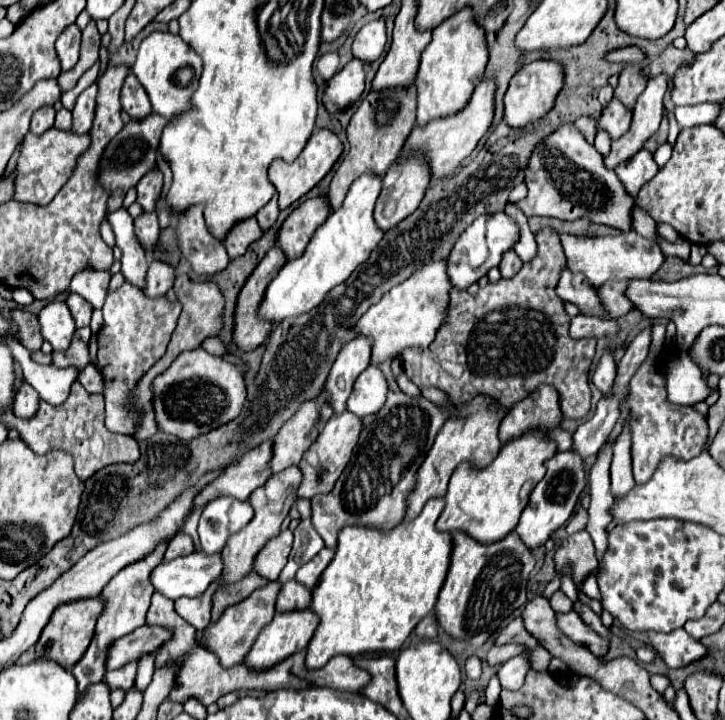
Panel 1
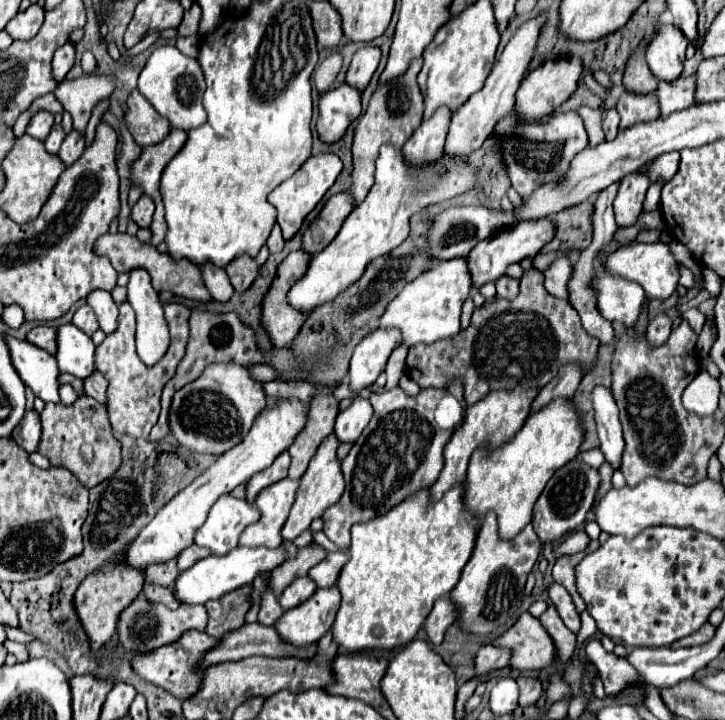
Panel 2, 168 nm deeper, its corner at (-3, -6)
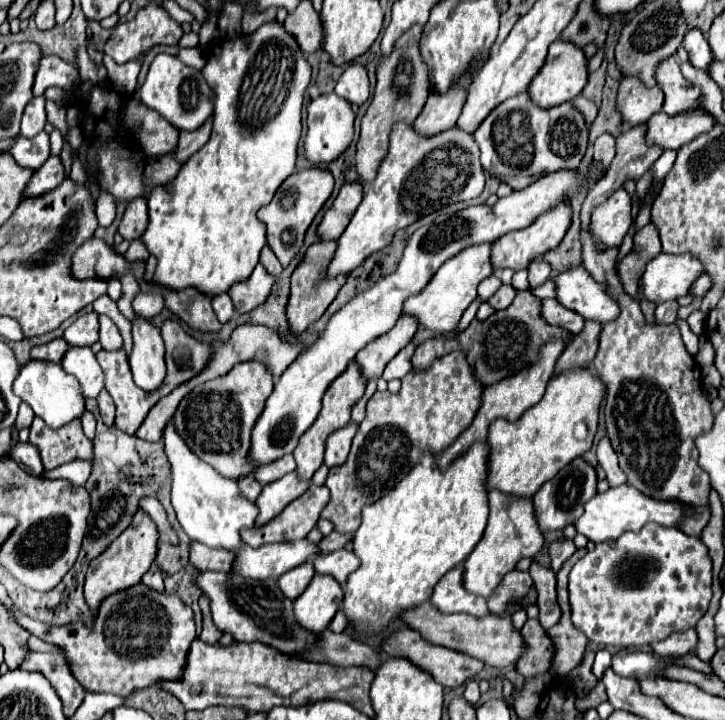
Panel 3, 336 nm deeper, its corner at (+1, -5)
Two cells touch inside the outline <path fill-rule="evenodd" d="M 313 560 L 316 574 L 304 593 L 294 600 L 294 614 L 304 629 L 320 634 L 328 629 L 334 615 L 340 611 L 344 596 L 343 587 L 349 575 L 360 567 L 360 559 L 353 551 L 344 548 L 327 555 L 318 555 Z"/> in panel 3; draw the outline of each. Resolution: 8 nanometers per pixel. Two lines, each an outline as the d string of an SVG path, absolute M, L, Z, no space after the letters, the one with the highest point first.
M345 548L327 555L318 555L313 560L316 573L332 575L342 587L345 586L349 575L360 567L360 559L353 551L348 551Z
M316 573L304 593L294 600L299 624L312 633L326 631L342 606L343 587L332 575Z

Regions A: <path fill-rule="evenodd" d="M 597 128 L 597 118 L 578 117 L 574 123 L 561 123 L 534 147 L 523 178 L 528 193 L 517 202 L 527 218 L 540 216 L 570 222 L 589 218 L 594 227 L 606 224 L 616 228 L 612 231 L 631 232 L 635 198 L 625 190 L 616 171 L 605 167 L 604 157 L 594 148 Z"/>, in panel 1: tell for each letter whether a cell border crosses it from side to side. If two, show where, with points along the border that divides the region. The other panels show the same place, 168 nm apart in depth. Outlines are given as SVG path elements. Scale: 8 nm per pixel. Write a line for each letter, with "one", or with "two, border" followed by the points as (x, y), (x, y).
A: two, border (573, 124), (583, 135), (593, 144)

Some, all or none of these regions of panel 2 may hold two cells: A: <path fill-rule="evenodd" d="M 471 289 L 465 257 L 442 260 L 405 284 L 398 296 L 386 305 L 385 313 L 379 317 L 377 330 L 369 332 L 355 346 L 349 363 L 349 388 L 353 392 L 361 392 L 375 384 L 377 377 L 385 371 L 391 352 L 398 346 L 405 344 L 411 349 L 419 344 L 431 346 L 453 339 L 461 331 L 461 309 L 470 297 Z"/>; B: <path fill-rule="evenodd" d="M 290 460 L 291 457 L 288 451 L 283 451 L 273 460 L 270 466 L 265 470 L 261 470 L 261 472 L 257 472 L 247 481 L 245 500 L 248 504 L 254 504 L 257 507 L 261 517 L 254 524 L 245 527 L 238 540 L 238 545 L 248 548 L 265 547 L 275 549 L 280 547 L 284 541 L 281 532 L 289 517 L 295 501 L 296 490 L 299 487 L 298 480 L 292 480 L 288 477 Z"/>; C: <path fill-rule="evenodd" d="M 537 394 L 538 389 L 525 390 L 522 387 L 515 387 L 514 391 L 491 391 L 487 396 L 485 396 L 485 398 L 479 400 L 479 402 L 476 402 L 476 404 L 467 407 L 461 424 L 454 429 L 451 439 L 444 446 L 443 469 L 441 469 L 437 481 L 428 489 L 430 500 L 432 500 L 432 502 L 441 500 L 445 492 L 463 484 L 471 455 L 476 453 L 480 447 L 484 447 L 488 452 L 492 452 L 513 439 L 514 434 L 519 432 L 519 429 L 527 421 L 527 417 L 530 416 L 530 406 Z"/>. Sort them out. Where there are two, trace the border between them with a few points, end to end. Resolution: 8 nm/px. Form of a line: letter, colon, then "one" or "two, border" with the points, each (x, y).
A: two, border (377, 327), (393, 328), (398, 333), (398, 345)
B: two, border (287, 477), (283, 477), (265, 487), (254, 498), (254, 503)
C: one

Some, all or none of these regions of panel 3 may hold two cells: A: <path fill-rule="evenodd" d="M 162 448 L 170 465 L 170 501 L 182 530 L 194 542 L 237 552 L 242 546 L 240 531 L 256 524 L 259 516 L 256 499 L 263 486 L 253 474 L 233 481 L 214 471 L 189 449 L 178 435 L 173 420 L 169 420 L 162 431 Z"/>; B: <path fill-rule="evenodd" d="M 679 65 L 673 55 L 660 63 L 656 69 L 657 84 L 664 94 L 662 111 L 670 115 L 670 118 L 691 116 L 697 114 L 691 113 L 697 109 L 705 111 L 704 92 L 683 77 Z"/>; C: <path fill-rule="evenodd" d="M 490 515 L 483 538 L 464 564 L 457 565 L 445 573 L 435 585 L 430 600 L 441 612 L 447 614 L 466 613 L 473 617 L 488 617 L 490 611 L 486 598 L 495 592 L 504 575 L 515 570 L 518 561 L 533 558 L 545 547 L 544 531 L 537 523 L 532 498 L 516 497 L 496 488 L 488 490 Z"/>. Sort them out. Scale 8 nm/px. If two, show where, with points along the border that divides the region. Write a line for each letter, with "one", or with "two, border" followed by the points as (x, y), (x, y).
A: two, border (238, 481), (238, 489), (241, 493), (255, 503)
B: one
C: two, border (464, 564), (462, 573), (464, 588), (485, 598)

